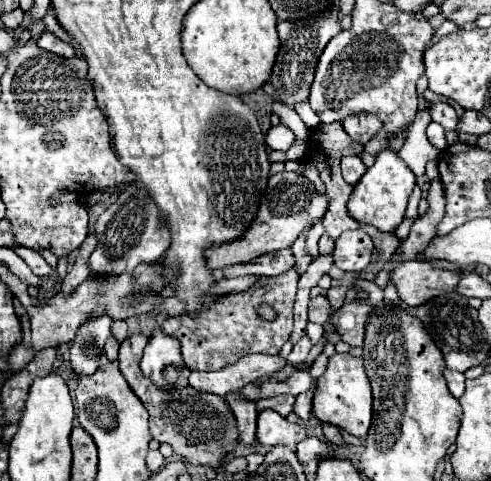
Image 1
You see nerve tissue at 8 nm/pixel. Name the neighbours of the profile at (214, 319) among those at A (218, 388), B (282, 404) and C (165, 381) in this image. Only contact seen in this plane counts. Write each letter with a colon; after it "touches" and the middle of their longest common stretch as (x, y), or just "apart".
A: touches (236, 362)
B: apart
C: touches (179, 347)

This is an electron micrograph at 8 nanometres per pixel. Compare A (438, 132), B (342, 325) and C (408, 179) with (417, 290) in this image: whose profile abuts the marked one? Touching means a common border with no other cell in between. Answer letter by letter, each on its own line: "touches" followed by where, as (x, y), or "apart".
A: apart
B: apart
C: apart

